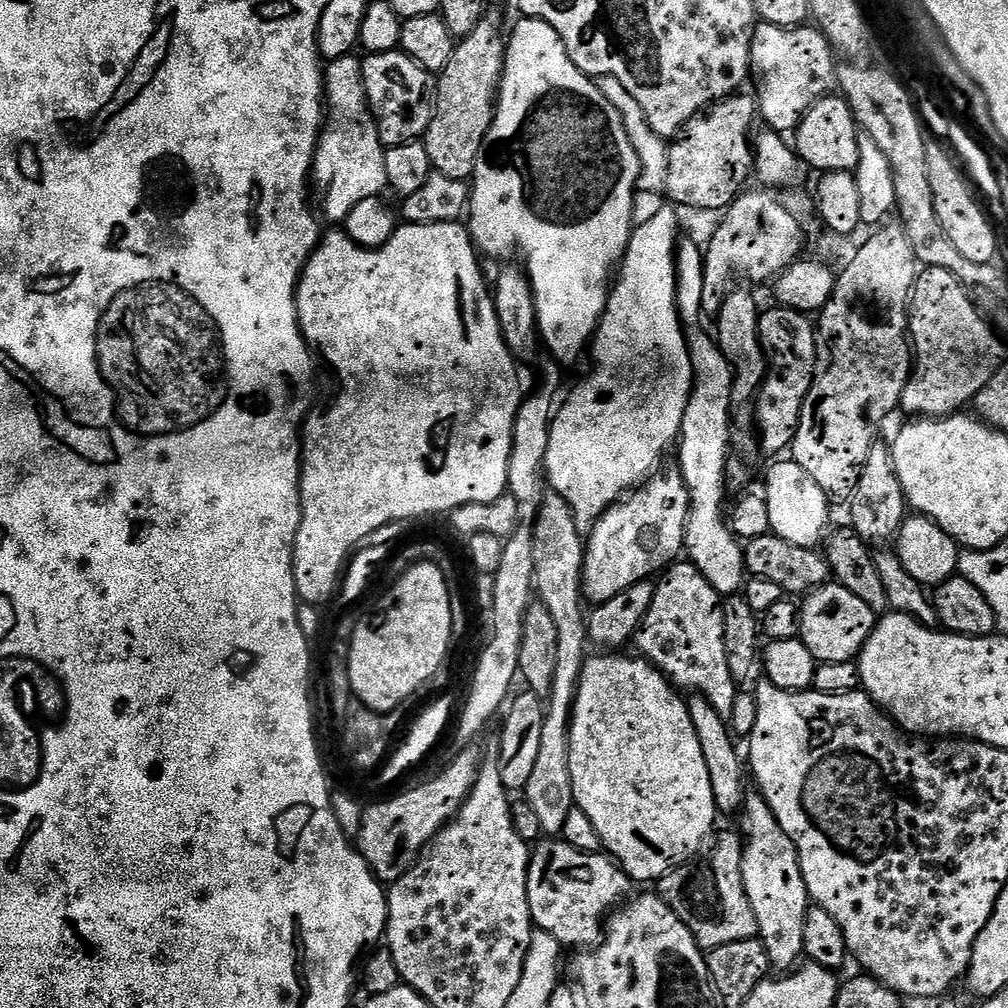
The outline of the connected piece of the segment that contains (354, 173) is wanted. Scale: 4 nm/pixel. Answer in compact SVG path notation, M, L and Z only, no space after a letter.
M353 54L343 56L337 60L327 61L324 68L324 99L326 101L326 123L320 136L320 145L316 148L316 162L312 170L311 179L314 181L314 192L320 195L319 211L324 211L323 219L347 221L351 211L360 202L368 198L377 198L380 191L388 188L386 178L386 146L380 137L380 126L376 123L374 114L366 98L366 86L362 78L364 69L361 57Z

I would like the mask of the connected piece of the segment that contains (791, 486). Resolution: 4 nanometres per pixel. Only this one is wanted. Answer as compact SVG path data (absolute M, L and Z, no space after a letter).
M780 458L775 462L777 464L768 472L768 492L766 491L766 499L770 506L771 535L786 542L794 542L794 546L819 549L830 532L830 497L824 493L822 486L818 486L818 482L814 482L814 478L810 478L810 474L806 474L806 470L802 470L802 466L796 464L795 460Z

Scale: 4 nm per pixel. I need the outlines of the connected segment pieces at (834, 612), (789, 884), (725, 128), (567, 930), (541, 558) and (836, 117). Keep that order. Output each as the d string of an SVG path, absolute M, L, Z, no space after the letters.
M829 582L803 597L801 635L805 646L812 651L812 657L820 664L856 660L875 631L877 619L877 613L872 612L858 594L850 594L841 584Z
M749 795L744 801L743 816L742 882L746 886L746 898L750 898L754 918L758 918L758 938L766 946L769 965L775 971L777 968L777 973L784 974L795 969L804 956L806 914L810 907L810 897L802 878L800 855L794 842L790 842L790 834L782 830L778 818L774 818L763 796Z
M733 94L711 105L668 144L670 174L666 196L673 205L719 213L745 191L744 183L754 172L754 140L748 135L756 120L758 124L758 100L755 95L744 95Z
M563 838L541 839L539 843L531 849L530 859L528 861L528 897L530 898L530 914L532 915L532 923L537 929L539 929L539 931L550 934L554 938L558 938L558 942L565 949L576 948L575 950L591 950L595 948L596 945L604 938L604 930L608 917L612 915L617 905L629 899L630 891L628 892L628 887L630 887L630 881L623 868L621 868L611 856L605 854L603 851L583 852L574 846L570 846L563 840Z
M548 494L545 496L542 505L539 508L538 515L535 517L536 526L534 525L535 533L535 547L536 547L536 574L535 574L535 591L538 593L539 601L544 607L550 610L550 618L554 618L554 626L558 626L558 662L562 662L562 668L574 668L576 664L576 658L578 658L578 652L586 652L589 647L590 641L588 638L588 625L586 623L586 612L585 609L580 609L582 605L582 585L584 582L584 549L586 547L585 537L580 537L580 528L578 523L578 517L575 512L572 511L571 506L558 495Z
M829 94L808 111L804 121L794 133L796 155L805 165L817 168L817 173L850 172L855 173L860 154L862 129L856 123L850 105L840 94Z

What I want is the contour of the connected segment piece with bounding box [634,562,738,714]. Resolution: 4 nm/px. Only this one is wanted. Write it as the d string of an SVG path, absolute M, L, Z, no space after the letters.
M676 562L659 577L654 602L634 637L635 651L643 659L656 665L677 689L705 696L714 710L730 714L734 710L738 686L730 674L730 662L726 662L726 630L724 629L724 606L720 593L706 582L706 578L690 562Z

